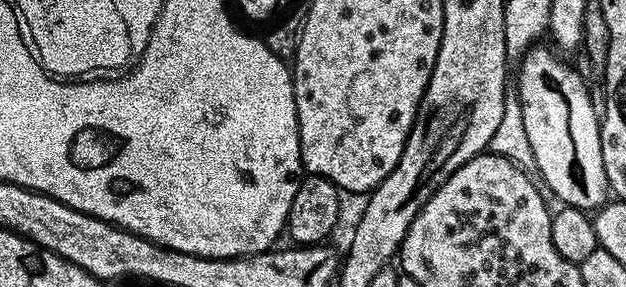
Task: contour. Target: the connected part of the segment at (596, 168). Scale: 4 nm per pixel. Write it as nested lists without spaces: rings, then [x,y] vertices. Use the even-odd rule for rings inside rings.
[[[538,48],[523,56],[517,93],[538,175],[570,207],[598,210],[608,203],[609,185],[601,158],[601,120],[596,105],[595,108],[591,105],[591,96],[582,78],[569,65],[562,64],[554,51]]]

